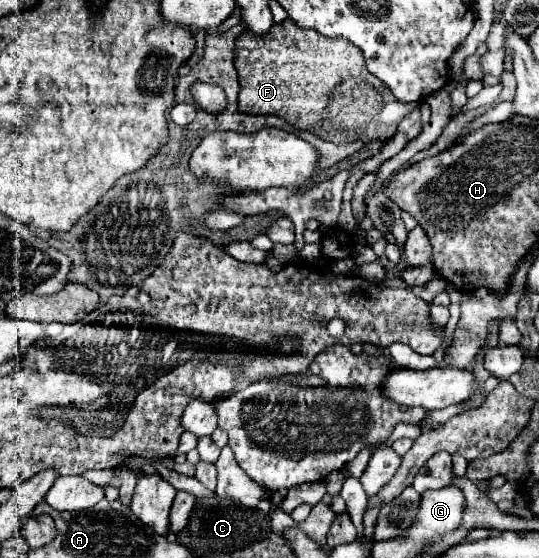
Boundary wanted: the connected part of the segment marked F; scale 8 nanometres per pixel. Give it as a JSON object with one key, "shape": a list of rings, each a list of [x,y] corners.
{"shape":[[[284,19],[282,23],[274,23],[270,27],[270,33],[254,35],[248,29],[236,39],[234,45],[234,67],[240,81],[240,93],[238,93],[238,109],[242,113],[250,115],[278,115],[286,119],[290,125],[298,129],[306,129],[314,135],[318,135],[324,141],[334,143],[346,143],[346,141],[358,141],[364,135],[372,135],[374,139],[390,139],[398,123],[416,109],[416,105],[400,103],[382,81],[378,81],[364,63],[362,51],[346,41],[344,37],[326,39],[320,33],[314,33],[312,29],[300,29],[290,19]]]}

